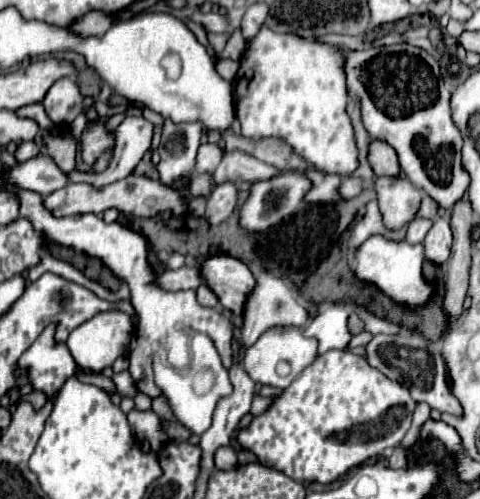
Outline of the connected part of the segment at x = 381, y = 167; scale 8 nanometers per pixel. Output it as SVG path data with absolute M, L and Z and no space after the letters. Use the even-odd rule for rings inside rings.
M373 140L369 146L369 164L375 170L377 176L393 176L397 178L401 168L399 168L399 158L397 152L379 140Z

